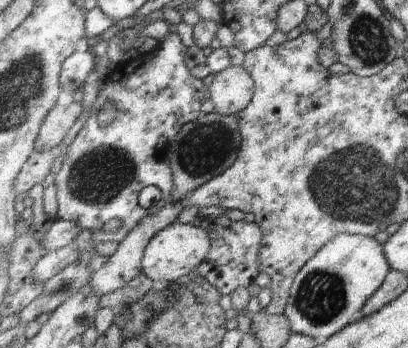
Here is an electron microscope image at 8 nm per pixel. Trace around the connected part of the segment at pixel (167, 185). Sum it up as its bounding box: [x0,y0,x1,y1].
[55,30,209,244]

